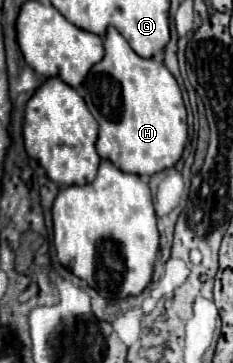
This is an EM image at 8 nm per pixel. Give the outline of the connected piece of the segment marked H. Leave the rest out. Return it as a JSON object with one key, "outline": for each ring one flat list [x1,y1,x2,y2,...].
{"outline":[[108,28,104,48,104,58,78,88,100,126,96,142,100,158,138,176,154,176,172,168,182,158,188,142,186,108,176,78,160,60,140,58,116,28]]}

